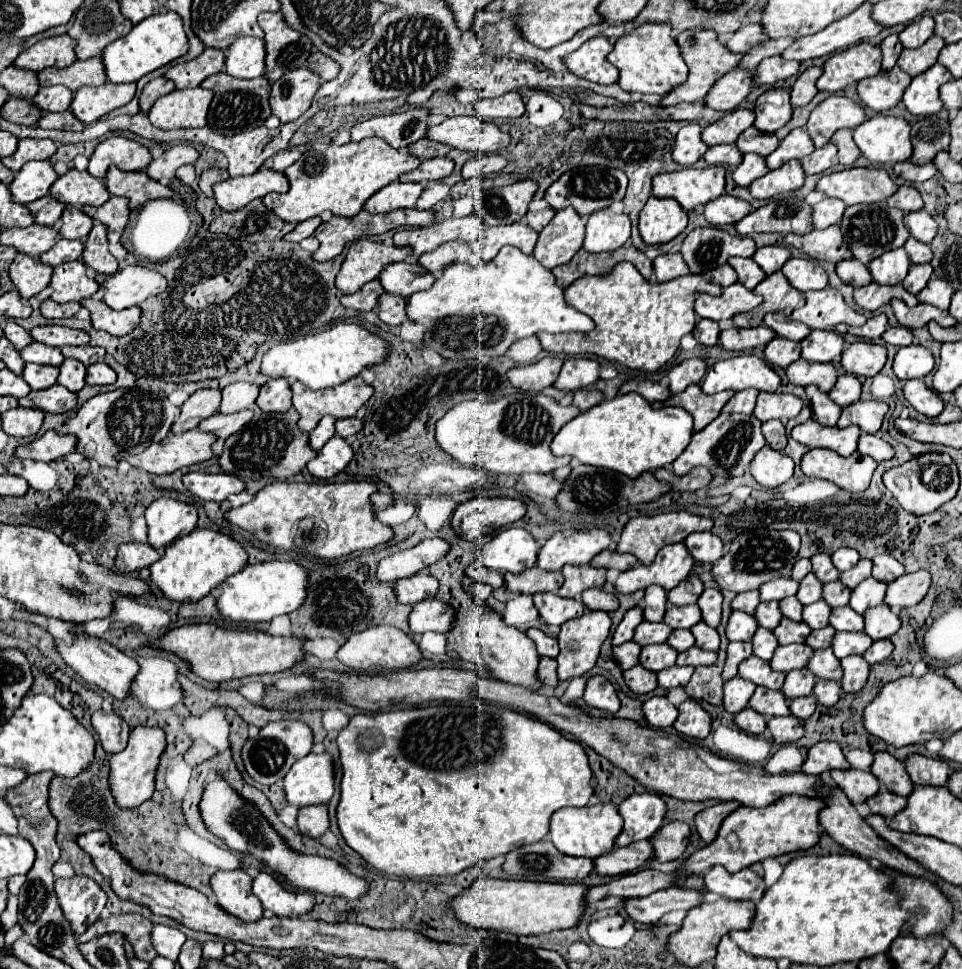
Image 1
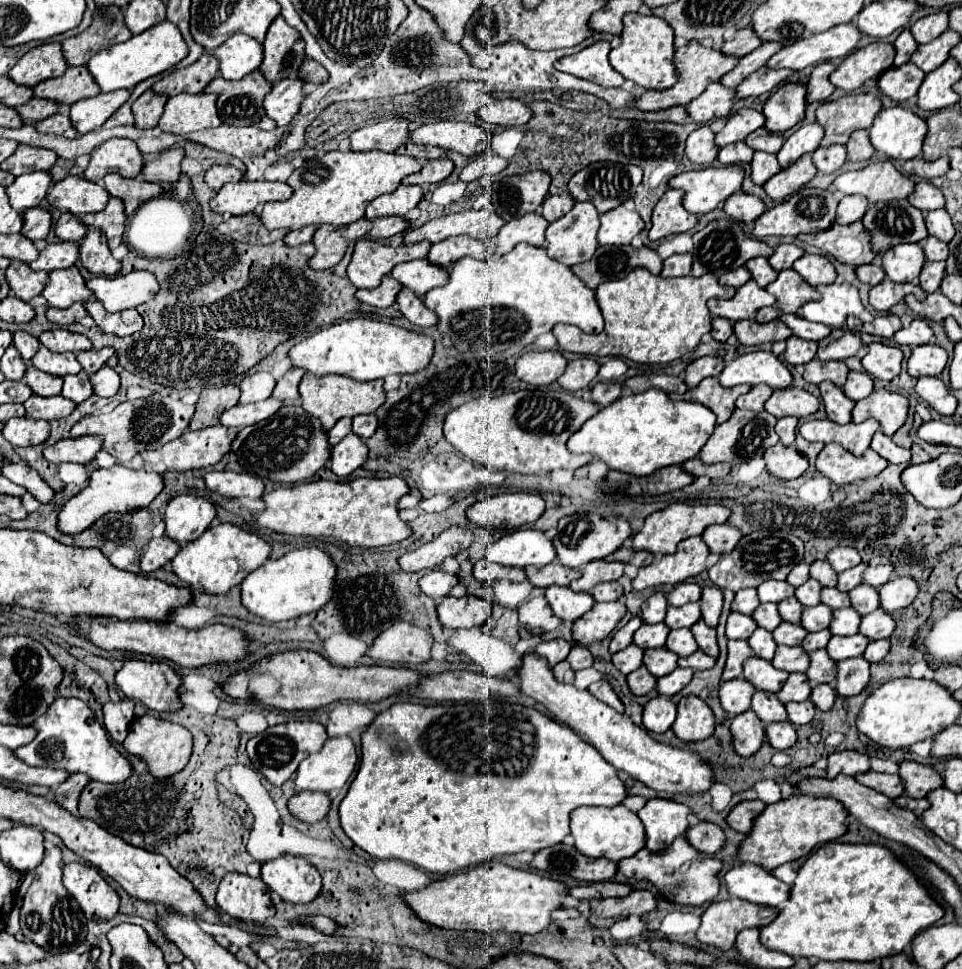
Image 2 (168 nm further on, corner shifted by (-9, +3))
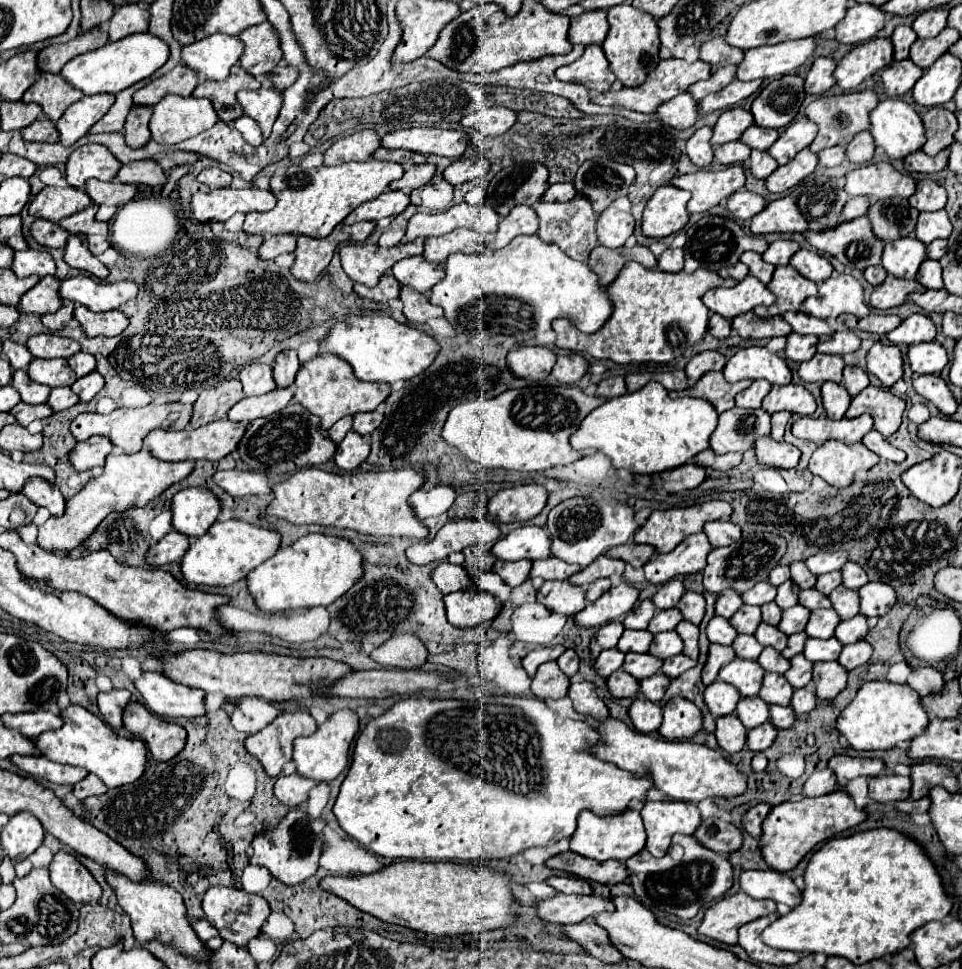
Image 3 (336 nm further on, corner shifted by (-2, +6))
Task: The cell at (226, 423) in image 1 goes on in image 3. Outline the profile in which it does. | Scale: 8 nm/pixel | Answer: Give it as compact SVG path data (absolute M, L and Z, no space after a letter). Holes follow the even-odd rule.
M273 389L271 393L265 393L259 397L245 397L229 409L227 417L231 421L251 423L259 417L267 417L267 415L273 415L273 413L285 409L287 403L291 401L291 397L293 397L291 389Z

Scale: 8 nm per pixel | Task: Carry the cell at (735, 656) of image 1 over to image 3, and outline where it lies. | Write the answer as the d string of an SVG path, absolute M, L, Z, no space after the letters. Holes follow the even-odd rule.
M711 643L709 645L709 659L703 667L703 683L711 685L717 677L723 665L727 665L727 661L735 659L735 651L731 645L719 645L719 643Z

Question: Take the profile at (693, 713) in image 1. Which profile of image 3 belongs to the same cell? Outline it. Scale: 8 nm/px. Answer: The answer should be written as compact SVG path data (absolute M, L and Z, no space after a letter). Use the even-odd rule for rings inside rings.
M673 697L663 707L663 723L659 733L669 741L687 741L703 727L701 709L689 699Z

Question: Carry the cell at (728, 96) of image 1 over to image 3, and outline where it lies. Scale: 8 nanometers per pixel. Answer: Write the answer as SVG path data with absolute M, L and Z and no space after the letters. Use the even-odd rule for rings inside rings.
M689 93L677 95L675 99L663 103L657 109L657 113L663 125L675 127L675 129L689 129L701 119L699 101L695 101Z

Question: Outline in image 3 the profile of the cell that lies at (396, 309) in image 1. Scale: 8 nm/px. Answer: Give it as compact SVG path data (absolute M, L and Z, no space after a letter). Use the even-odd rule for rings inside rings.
M401 287L401 301L403 301L403 315L409 323L425 323L431 317L443 317L443 309L429 303L429 297L423 293L413 291L411 287Z

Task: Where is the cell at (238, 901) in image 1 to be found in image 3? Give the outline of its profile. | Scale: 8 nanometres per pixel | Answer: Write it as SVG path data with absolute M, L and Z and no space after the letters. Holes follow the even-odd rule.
M211 887L207 889L203 897L203 911L207 915L207 921L213 923L219 929L219 935L225 941L231 941L239 947L245 947L249 939L257 937L261 931L261 925L269 917L269 903L261 895L247 893L243 889L235 887Z

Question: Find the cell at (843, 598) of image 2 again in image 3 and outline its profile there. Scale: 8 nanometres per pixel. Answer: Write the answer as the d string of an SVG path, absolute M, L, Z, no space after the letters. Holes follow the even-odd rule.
M805 589L799 593L799 603L805 605L807 609L821 609L821 607L831 607L831 601L827 599L827 595L823 595L817 589Z

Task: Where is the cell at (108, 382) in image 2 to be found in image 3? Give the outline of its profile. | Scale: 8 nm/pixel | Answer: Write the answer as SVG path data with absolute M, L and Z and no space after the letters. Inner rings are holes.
M93 371L91 375L85 375L85 377L77 379L71 385L71 389L79 395L81 401L91 401L103 389L103 385L105 385L105 379L97 371Z

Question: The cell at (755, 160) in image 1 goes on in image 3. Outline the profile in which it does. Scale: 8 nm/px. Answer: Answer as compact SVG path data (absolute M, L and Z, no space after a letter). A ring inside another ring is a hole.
M751 151L751 173L755 179L765 179L777 169L777 161L767 151Z

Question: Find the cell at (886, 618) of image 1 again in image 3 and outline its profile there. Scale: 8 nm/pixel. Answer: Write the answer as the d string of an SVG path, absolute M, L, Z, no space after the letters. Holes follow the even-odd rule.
M855 615L853 619L847 619L847 621L841 621L839 627L835 629L835 637L843 643L843 645L849 645L849 643L855 643L859 639L863 639L865 635L869 633L869 625L867 625L867 617L865 615Z

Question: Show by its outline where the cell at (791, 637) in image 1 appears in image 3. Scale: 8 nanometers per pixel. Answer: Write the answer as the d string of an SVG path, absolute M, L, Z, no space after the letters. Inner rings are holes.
M761 623L761 625L759 625L759 629L755 631L755 637L759 639L759 643L761 643L763 647L771 645L771 647L775 647L777 651L783 651L783 649L787 647L787 639L789 639L783 631L779 631L777 627L767 625L767 623Z

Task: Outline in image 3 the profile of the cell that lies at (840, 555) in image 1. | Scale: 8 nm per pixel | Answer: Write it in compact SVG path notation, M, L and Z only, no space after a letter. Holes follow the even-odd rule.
M821 551L809 557L805 563L815 575L839 571L847 563L847 551Z

